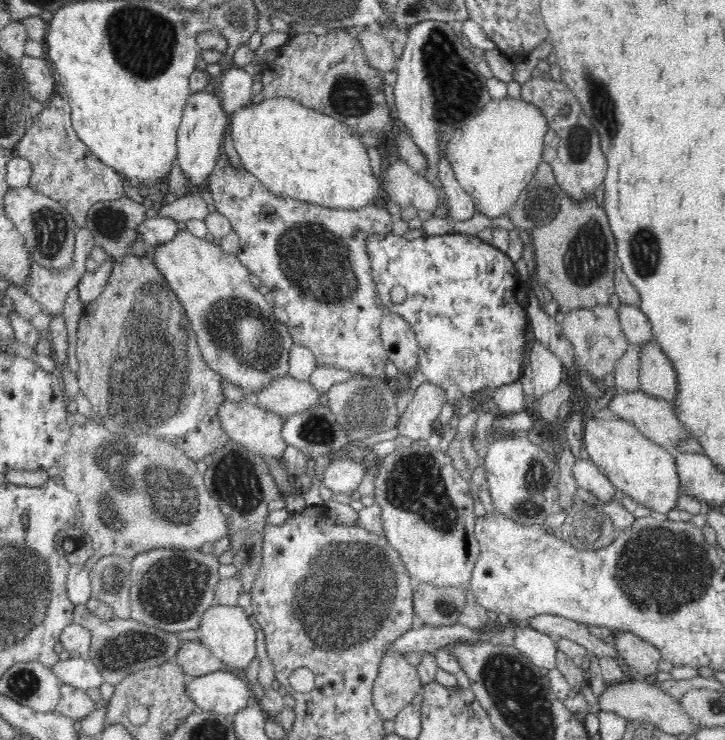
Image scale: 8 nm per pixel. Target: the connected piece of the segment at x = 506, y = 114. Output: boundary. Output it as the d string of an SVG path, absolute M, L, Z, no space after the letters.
M507 94L502 99L488 101L482 110L473 114L460 128L454 128L446 137L445 154L458 183L474 201L476 211L480 211L490 219L508 216L516 206L522 190L535 178L543 154L546 132L548 132L548 123L538 107L524 99L514 99Z

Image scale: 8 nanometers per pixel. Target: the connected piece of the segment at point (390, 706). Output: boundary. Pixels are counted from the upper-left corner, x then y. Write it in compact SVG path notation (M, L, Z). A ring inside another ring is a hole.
M389 653L380 660L379 674L374 680L372 701L384 720L394 720L415 696L422 693L417 668L401 656Z

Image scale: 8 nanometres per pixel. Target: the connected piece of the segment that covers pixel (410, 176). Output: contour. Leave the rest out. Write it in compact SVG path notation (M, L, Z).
M402 160L388 164L383 170L380 182L382 190L387 192L386 199L390 199L401 209L410 206L418 211L436 211L440 198L438 184L431 184Z

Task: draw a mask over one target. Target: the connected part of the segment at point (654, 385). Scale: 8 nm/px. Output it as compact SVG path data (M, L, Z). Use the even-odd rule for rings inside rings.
M656 340L640 345L639 365L641 390L659 399L674 400L678 392L678 377L672 361L664 355Z

